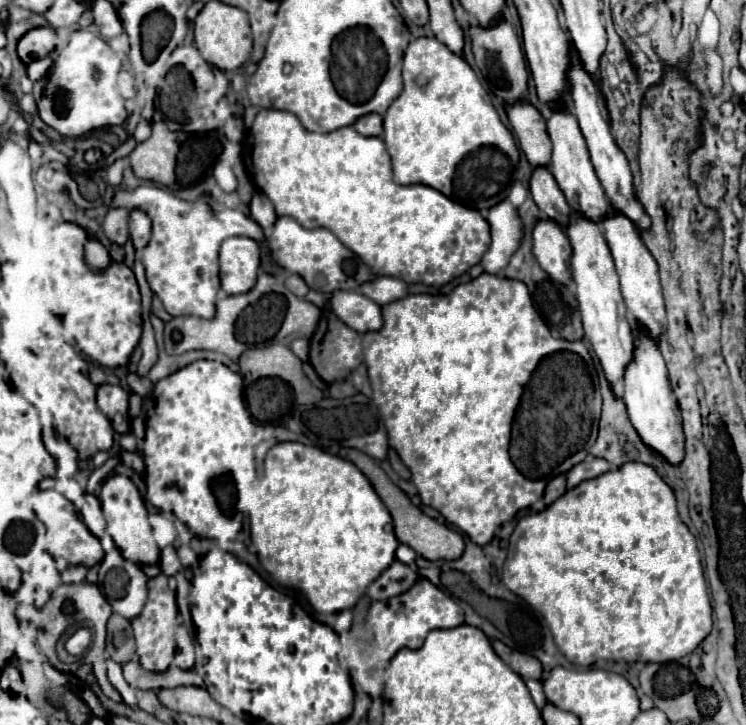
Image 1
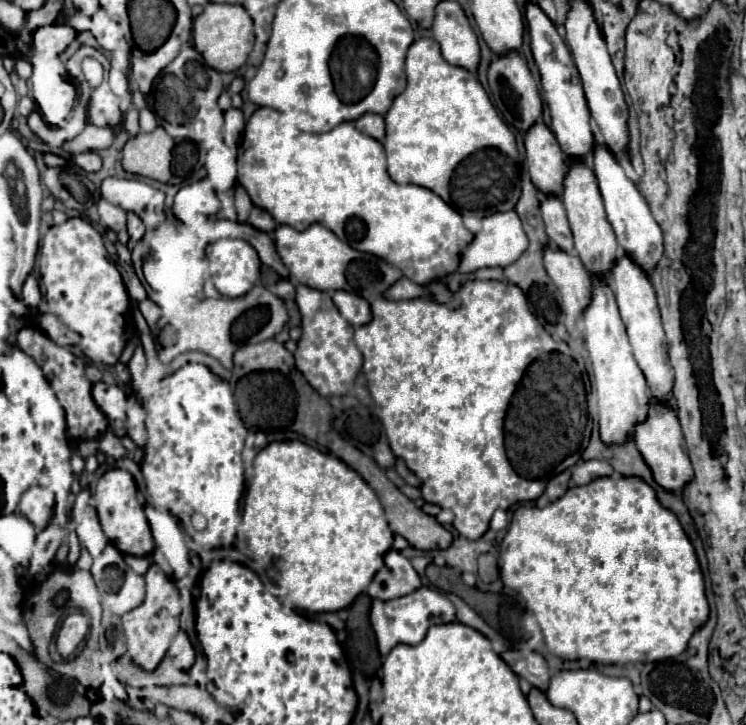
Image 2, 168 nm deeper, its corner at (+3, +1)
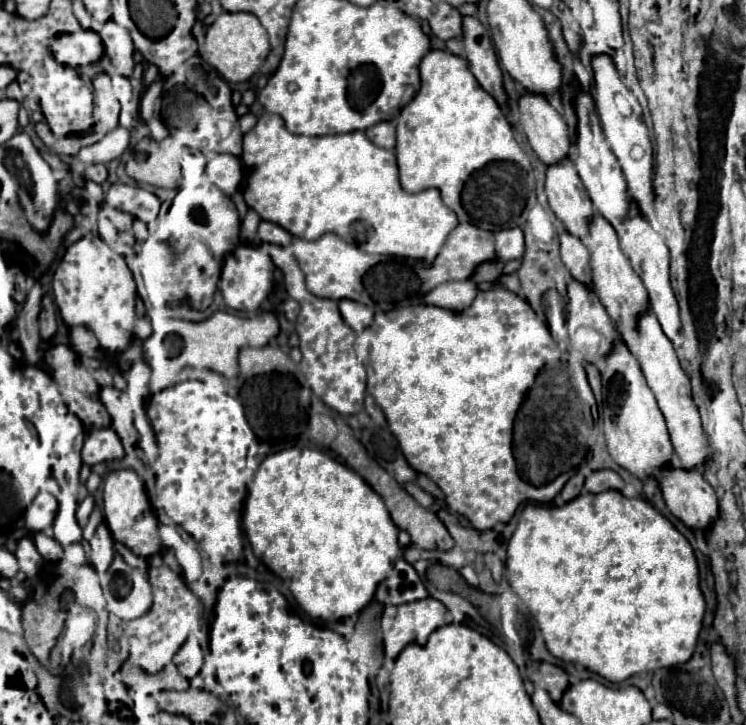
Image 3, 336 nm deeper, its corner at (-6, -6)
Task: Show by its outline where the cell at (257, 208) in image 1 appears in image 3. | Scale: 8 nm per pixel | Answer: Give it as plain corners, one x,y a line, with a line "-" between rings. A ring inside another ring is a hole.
263,220
259,224
259,238
263,242
279,244
279,246
287,246
287,244
293,242
293,236
287,230
283,230
279,224
273,224
273,222
267,222
267,220

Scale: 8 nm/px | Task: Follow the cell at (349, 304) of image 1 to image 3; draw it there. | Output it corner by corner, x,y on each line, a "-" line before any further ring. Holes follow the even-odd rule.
341,300
339,302
339,310
341,310
341,316
343,320
347,322
347,326
359,334
363,332
367,326
371,326
373,322
373,312
369,306
361,304
361,302
355,302
355,300

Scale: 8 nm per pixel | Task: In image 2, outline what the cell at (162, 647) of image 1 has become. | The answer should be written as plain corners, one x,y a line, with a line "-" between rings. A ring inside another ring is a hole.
152,565
146,573
144,603
134,611
122,615
122,627
128,639
128,653
136,665
140,665
146,671
154,671
158,667
158,663
162,661
162,657
170,647
174,633
178,631
178,617
180,617
178,613
182,613
182,605
174,581
158,565

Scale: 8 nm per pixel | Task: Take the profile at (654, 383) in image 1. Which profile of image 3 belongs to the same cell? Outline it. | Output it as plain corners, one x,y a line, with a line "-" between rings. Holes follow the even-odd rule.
665,466
661,470
659,484
661,484
661,492
663,492
663,498
665,498
665,504
673,512
673,516
677,516
679,520
683,520
689,528
705,530
705,528
711,526
711,522
715,520
715,516
719,512
719,500
717,500
715,490
703,478
703,472
699,468
685,470
685,468

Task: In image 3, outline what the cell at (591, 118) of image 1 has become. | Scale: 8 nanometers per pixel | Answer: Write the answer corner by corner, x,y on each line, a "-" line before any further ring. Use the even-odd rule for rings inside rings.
637,214
633,218
627,218
627,222
621,222
617,226
619,242
629,258
633,270
641,276
647,292
649,292
649,302
651,302
651,312
657,316
657,320
663,326
663,332
675,342
675,338
681,334
681,322
679,322
679,306
675,300
675,294
669,284
669,250
665,240
651,228
649,220
643,214

